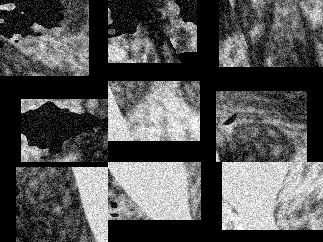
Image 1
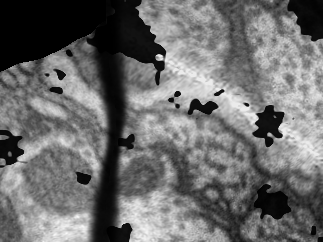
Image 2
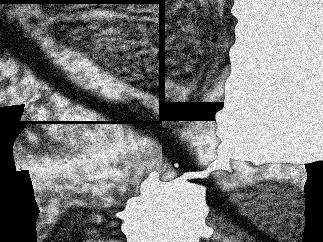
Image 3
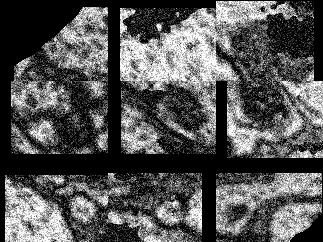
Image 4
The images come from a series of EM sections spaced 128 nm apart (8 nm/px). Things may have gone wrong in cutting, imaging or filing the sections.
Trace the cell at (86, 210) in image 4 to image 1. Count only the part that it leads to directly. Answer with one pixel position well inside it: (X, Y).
(313, 8)

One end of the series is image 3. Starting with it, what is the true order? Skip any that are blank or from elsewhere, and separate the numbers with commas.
3, 1, 4, 2

